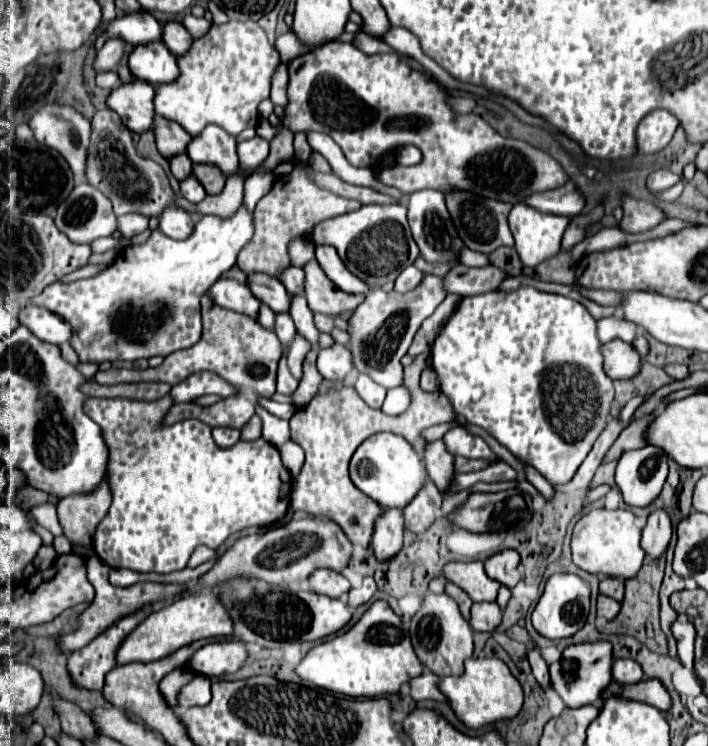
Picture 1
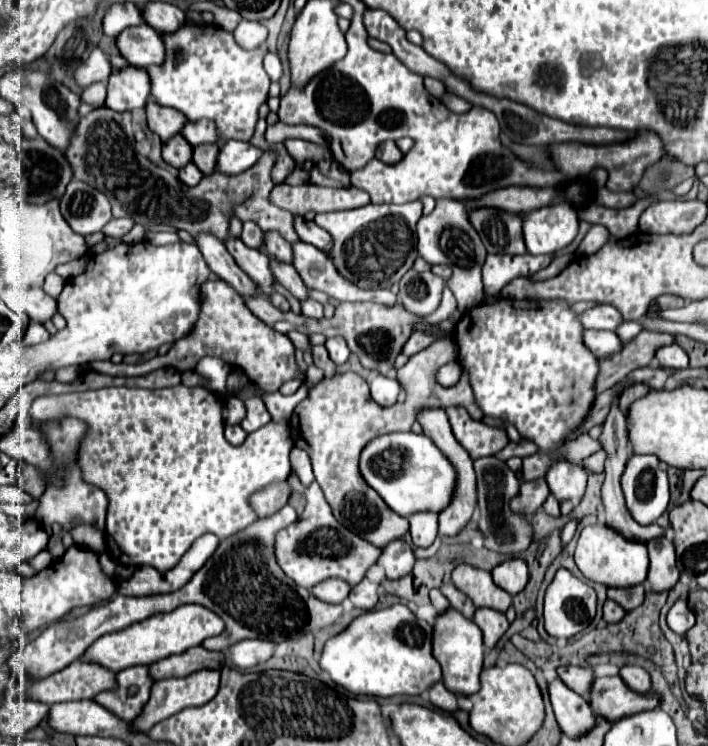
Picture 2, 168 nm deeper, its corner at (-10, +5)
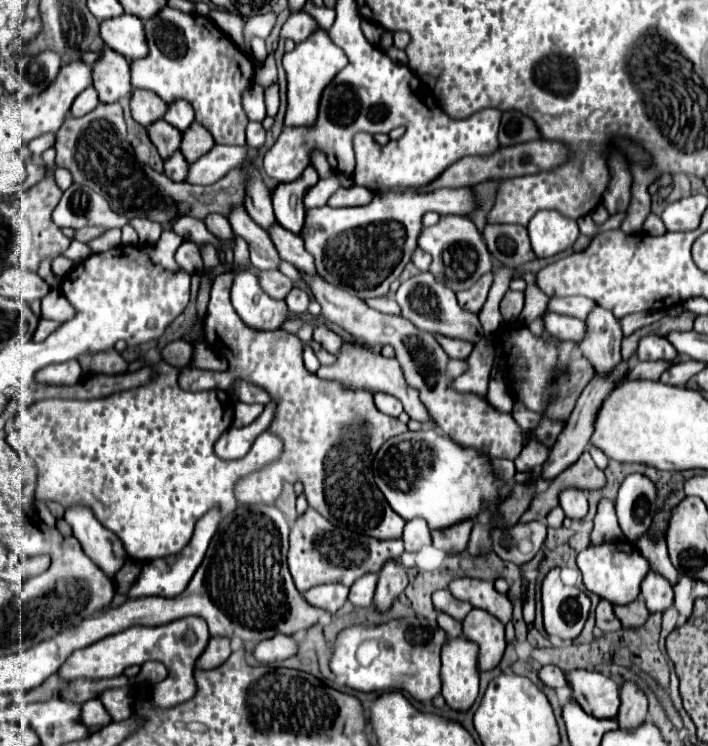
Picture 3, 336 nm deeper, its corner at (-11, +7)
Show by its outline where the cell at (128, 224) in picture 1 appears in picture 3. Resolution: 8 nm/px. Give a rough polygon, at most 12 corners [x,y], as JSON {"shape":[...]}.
{"shape":[[92,226],[76,230],[74,240],[88,242],[100,236],[104,228]]}

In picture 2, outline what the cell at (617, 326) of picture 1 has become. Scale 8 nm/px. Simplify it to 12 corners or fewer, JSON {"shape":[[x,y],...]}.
{"shape":[[613,306],[583,312],[585,328],[615,332],[625,322]]}

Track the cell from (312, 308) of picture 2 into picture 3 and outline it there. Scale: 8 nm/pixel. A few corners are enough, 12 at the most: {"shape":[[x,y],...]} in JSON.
{"shape":[[292,288],[286,304],[292,312],[306,312],[310,296]]}

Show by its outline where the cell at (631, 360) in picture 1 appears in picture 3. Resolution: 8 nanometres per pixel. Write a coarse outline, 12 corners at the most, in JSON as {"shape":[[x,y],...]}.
{"shape":[[544,312],[544,332],[580,344],[586,332],[582,320]]}

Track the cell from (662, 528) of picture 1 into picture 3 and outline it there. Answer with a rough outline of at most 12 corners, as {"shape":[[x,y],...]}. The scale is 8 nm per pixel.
{"shape":[[648,572],[642,594],[650,614],[674,602],[672,586]]}

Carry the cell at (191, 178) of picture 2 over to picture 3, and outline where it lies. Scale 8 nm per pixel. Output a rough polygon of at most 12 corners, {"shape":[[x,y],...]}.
{"shape":[[180,152],[164,160],[164,174],[182,182],[188,162]]}

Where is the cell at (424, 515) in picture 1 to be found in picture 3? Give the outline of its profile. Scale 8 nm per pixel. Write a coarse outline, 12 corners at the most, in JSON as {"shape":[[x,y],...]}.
{"shape":[[410,520],[404,528],[406,552],[430,544],[424,520]]}

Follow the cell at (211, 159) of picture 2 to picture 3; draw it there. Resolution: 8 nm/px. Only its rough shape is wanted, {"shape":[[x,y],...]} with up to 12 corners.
{"shape":[[198,122],[182,132],[180,152],[198,160],[214,146],[212,134]]}

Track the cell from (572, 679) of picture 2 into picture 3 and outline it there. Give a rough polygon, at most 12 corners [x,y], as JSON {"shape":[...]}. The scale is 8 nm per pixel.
{"shape":[[542,666],[538,678],[550,688],[566,686],[558,666]]}

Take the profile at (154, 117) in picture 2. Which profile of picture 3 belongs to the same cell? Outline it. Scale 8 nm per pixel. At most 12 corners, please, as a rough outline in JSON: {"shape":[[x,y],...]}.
{"shape":[[132,90],[130,112],[148,126],[164,116],[166,104],[154,92]]}

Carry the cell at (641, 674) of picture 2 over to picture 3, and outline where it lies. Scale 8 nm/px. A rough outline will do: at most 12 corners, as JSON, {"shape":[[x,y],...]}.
{"shape":[[626,682],[620,688],[618,724],[636,730],[646,722],[644,692]]}

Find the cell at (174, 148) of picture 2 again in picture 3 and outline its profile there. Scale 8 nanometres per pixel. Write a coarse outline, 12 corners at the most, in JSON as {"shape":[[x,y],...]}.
{"shape":[[164,120],[146,126],[162,158],[180,148],[180,130]]}

